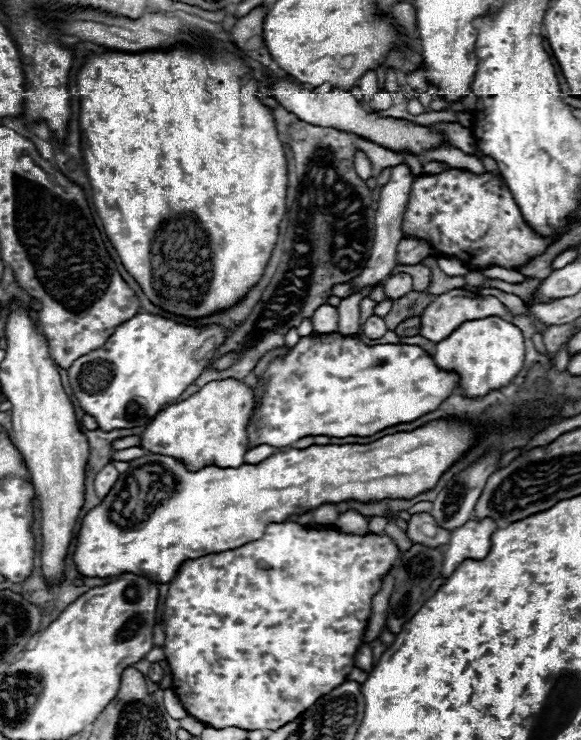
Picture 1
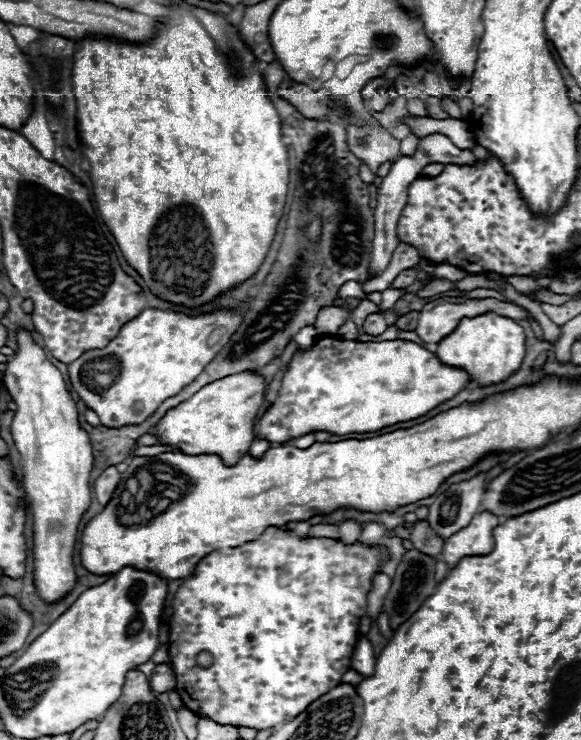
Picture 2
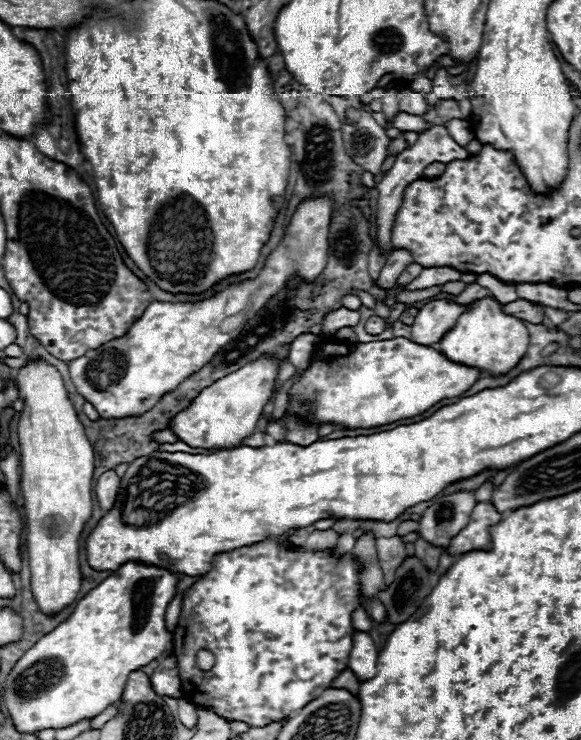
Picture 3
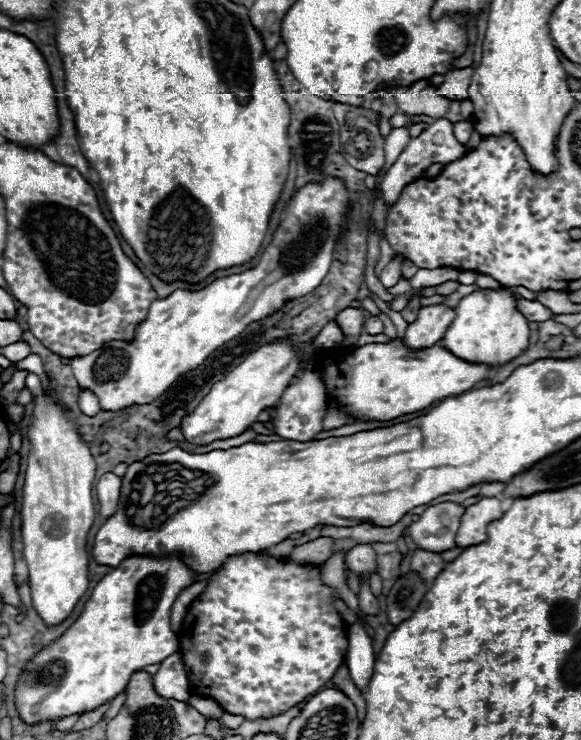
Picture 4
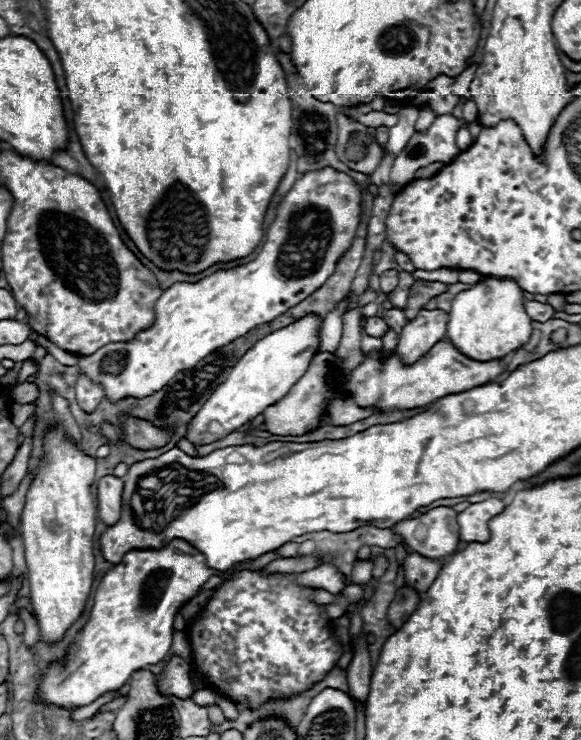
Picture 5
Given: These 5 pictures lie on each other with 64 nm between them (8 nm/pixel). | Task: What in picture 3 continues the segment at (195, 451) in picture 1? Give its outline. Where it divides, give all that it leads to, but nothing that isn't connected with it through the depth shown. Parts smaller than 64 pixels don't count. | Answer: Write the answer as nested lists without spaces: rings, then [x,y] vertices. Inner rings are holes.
[[[260,358],[258,362],[246,364],[242,370],[220,378],[206,390],[202,390],[188,408],[178,412],[168,428],[176,434],[176,438],[190,448],[206,448],[206,450],[232,450],[242,446],[242,442],[252,436],[256,422],[262,414],[262,406],[268,402],[272,384],[276,378],[278,362],[274,358]]]

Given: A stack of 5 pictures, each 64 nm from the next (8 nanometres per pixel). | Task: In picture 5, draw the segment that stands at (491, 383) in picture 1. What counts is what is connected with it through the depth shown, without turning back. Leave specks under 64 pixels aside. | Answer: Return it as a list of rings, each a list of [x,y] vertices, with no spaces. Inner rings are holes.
[[[486,276],[486,282],[476,282],[470,290],[460,292],[454,298],[446,340],[472,360],[502,360],[510,352],[522,348],[530,338],[532,320],[528,318],[522,302],[522,288],[516,282]]]

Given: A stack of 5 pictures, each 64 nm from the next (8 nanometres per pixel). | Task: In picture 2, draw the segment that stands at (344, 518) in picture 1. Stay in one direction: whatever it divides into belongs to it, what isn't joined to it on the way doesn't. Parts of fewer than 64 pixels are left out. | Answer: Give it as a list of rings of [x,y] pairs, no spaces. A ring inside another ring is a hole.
[[[344,520],[338,528],[340,528],[340,538],[344,542],[356,542],[362,534],[362,524],[358,524],[356,520]]]

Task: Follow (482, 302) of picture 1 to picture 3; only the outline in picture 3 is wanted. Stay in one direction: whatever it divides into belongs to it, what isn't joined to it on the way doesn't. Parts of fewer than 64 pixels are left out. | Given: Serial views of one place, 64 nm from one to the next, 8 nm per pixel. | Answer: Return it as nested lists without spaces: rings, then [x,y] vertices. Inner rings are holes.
[[[446,300],[428,302],[420,308],[414,324],[412,324],[412,342],[430,346],[440,342],[446,332],[450,332],[458,320],[458,316],[466,310],[460,304],[446,304]],[[516,300],[516,302],[512,302],[512,304],[506,304],[506,306],[502,306],[502,310],[504,310],[506,314],[516,316],[516,318],[520,318],[520,320],[526,320],[526,322],[530,322],[530,324],[540,324],[540,322],[542,322],[542,314],[544,314],[542,308],[536,308],[536,306],[528,304],[526,300]]]

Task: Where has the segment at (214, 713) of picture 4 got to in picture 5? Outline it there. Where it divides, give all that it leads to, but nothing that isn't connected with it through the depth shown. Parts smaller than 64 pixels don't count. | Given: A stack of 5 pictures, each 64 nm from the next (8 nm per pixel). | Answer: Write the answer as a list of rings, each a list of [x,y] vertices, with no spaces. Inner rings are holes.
[[[196,690],[192,694],[192,700],[196,704],[200,704],[200,706],[212,706],[212,704],[216,704],[216,696],[214,696],[212,690]]]

